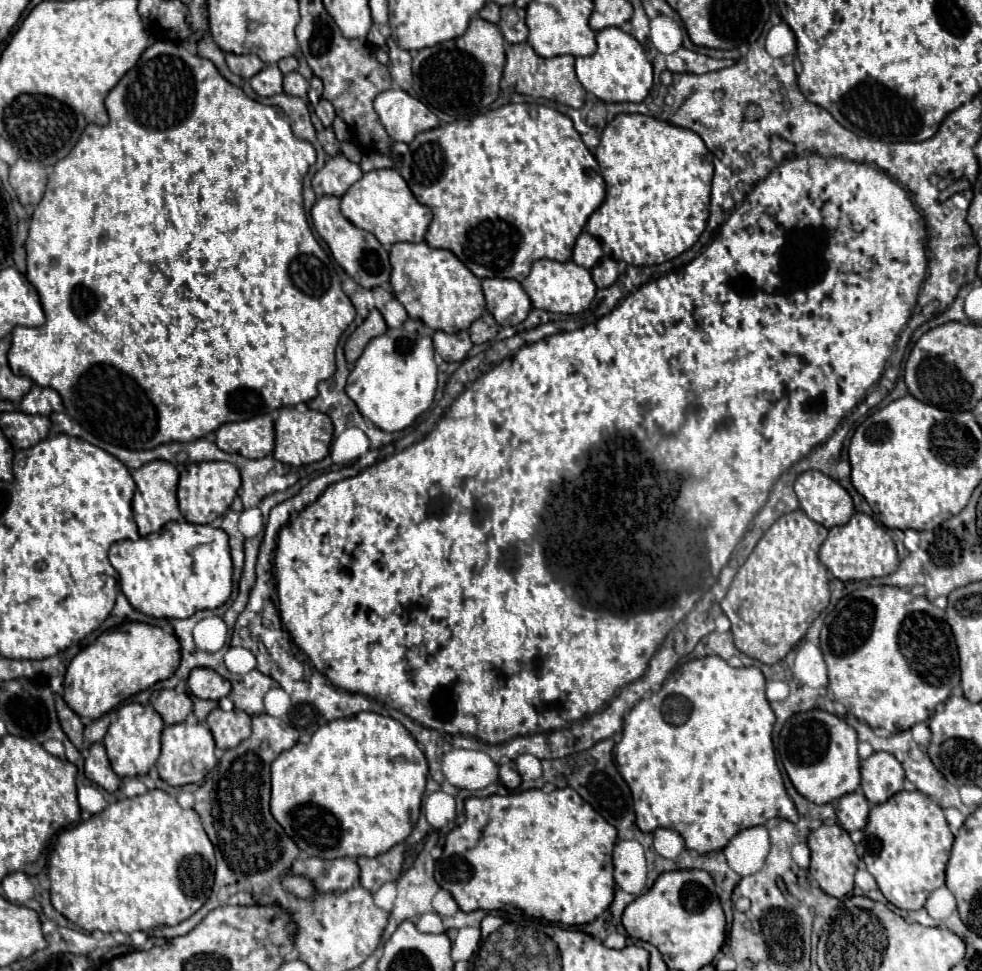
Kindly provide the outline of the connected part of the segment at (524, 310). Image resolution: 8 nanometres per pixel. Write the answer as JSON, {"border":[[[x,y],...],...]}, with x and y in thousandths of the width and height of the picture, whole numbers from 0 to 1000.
{"border":[[[492,287],[492,304],[496,320],[508,335],[529,335],[541,320],[541,310],[524,287]]]}

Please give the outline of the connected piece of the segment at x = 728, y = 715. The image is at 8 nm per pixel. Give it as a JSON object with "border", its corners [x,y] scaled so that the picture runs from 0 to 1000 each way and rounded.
{"border":[[[730,675],[724,677],[716,677],[716,679],[706,679],[700,681],[696,685],[691,685],[683,697],[675,703],[675,708],[665,714],[663,718],[653,720],[638,736],[636,736],[636,747],[634,747],[634,761],[626,767],[626,788],[630,792],[630,796],[634,796],[634,802],[638,804],[638,808],[643,811],[645,817],[645,831],[647,831],[647,839],[649,839],[649,850],[653,856],[667,856],[669,852],[681,852],[687,854],[689,858],[696,860],[700,874],[710,876],[710,878],[722,878],[722,876],[734,876],[746,860],[751,860],[757,854],[769,852],[769,850],[779,850],[783,843],[795,841],[795,843],[803,843],[803,846],[812,846],[812,833],[808,829],[808,825],[803,823],[799,808],[797,808],[797,800],[795,794],[791,790],[789,784],[789,773],[787,773],[787,763],[785,763],[785,753],[789,747],[789,734],[779,718],[779,697],[775,693],[773,687],[755,687],[748,689],[744,685],[740,685],[740,681],[736,681]]]}

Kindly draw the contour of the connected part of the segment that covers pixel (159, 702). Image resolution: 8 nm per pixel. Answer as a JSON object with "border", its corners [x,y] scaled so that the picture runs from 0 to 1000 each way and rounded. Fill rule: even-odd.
{"border":[[[178,710],[156,712],[152,724],[166,738],[168,747],[186,745],[188,738],[197,732],[195,718],[190,714],[180,714]]]}

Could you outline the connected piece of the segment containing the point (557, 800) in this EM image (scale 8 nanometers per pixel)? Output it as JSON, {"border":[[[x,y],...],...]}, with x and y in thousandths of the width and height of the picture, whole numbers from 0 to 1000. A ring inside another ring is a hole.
{"border":[[[581,811],[575,813],[565,813],[561,817],[555,817],[551,813],[537,813],[529,815],[529,817],[520,817],[516,821],[510,819],[500,819],[494,823],[488,821],[480,821],[474,825],[474,848],[463,852],[457,860],[455,860],[455,868],[453,868],[453,881],[445,887],[445,895],[443,895],[443,905],[447,907],[447,911],[455,918],[461,920],[465,932],[471,938],[516,938],[516,940],[533,940],[533,942],[541,942],[541,944],[549,944],[561,951],[573,951],[573,953],[598,953],[604,951],[614,938],[618,938],[618,934],[624,930],[626,924],[626,907],[624,904],[624,872],[628,868],[628,854],[624,850],[620,850],[598,825],[594,825],[590,821],[590,817]]]}

